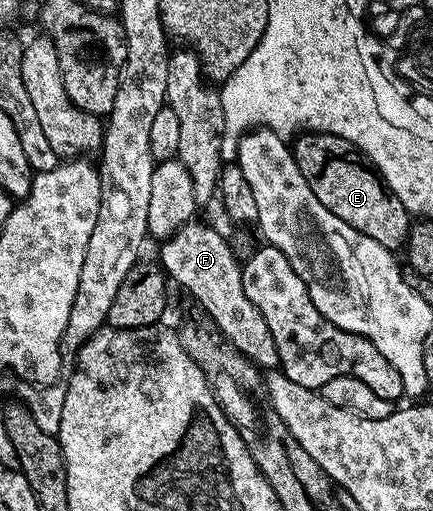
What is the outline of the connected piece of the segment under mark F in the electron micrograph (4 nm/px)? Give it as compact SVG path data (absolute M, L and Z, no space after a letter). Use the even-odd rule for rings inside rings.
M198 223L185 224L180 230L176 230L176 234L161 241L160 263L163 272L210 315L209 323L222 333L224 339L229 340L236 351L247 356L259 369L277 369L278 351L272 330L268 330L264 314L260 314L260 310L256 310L256 306L248 302L248 294L244 294L240 260L234 257L229 242L216 229Z

